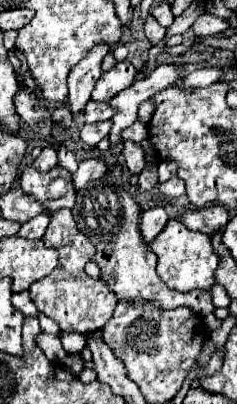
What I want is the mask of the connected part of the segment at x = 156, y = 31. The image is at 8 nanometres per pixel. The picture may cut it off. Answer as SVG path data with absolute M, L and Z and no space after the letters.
M150 17L150 19L144 23L144 33L146 33L146 39L150 41L150 45L156 45L156 43L160 43L160 41L166 37L166 29L160 27L154 17Z

